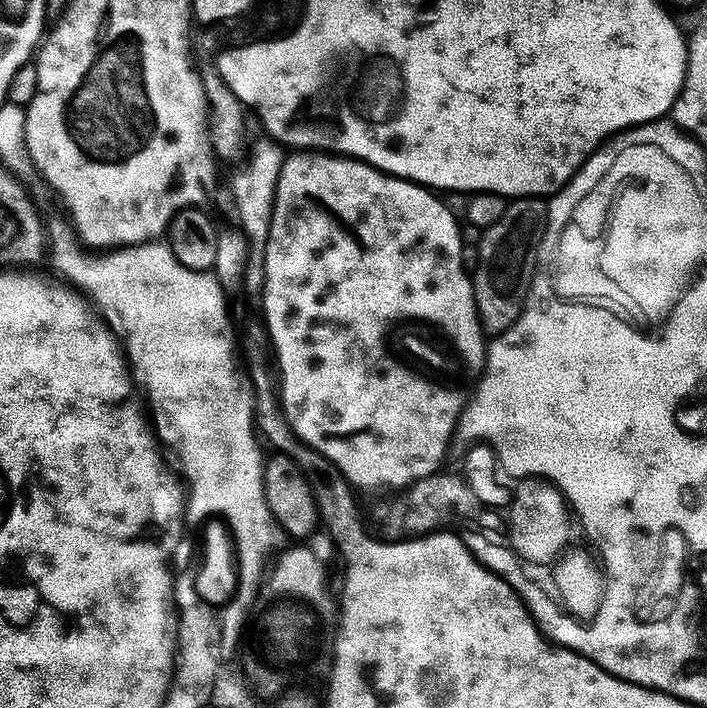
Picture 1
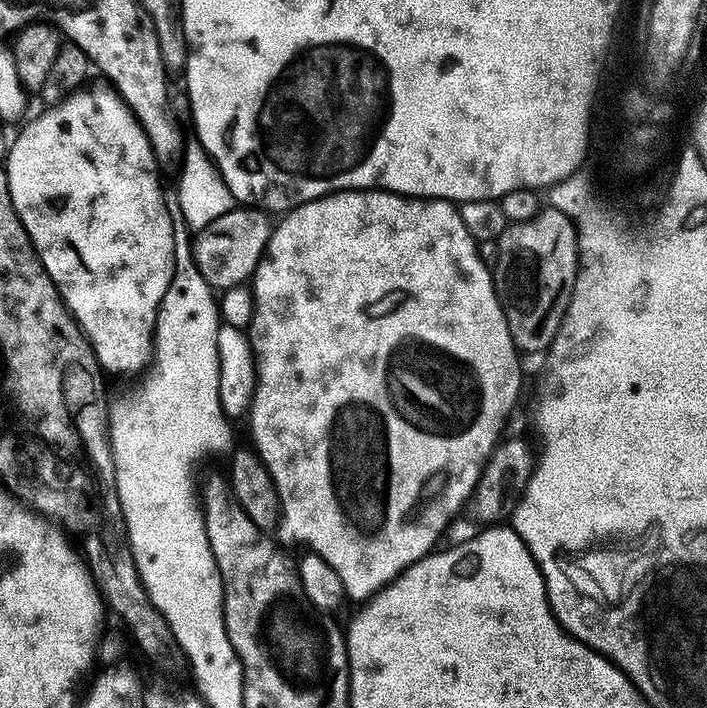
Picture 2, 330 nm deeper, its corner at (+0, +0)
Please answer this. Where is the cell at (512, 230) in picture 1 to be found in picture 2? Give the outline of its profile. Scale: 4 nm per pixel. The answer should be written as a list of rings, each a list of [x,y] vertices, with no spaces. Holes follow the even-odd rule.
[[[551,206],[541,207],[534,218],[526,222],[509,224],[500,235],[498,262],[494,269],[496,297],[500,303],[502,314],[506,318],[506,326],[510,326],[510,338],[521,353],[543,352],[552,342],[551,334],[555,332],[560,309],[564,299],[575,287],[577,271],[576,228],[572,220],[562,210]]]

